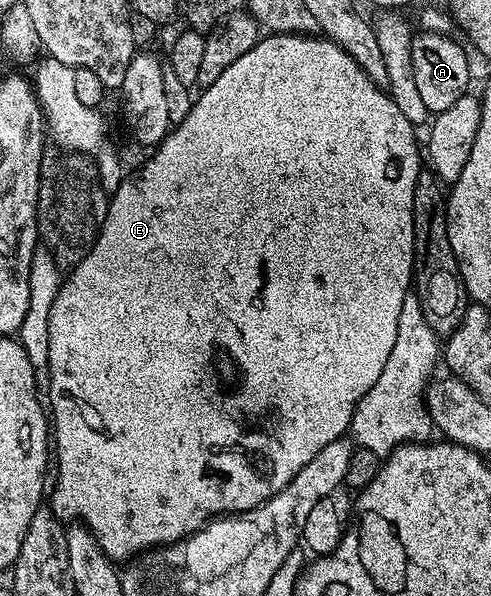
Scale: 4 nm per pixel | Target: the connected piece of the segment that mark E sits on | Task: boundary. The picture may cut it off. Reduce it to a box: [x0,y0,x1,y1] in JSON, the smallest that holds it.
[48,33,424,561]

